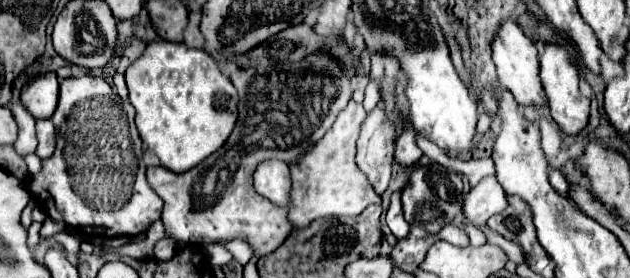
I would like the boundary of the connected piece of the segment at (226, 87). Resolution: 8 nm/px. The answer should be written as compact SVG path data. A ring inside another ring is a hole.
M167 40L149 42L141 58L127 68L125 80L137 110L139 136L167 170L191 170L219 150L235 126L237 90L203 50Z

